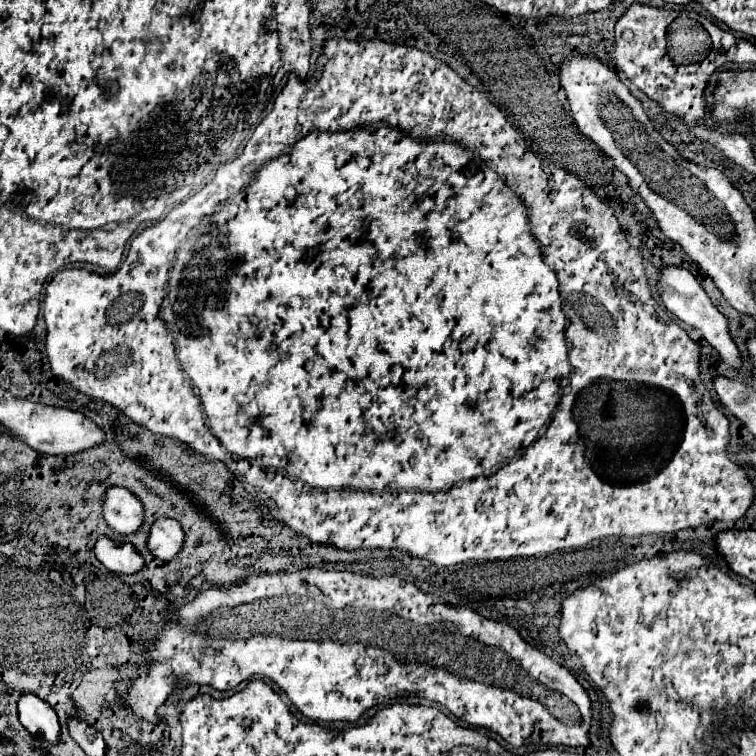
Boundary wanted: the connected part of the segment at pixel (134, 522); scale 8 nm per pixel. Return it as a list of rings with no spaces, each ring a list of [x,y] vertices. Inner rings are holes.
[[[109,487],[103,505],[103,517],[107,525],[121,535],[137,533],[145,519],[143,503],[123,487]]]

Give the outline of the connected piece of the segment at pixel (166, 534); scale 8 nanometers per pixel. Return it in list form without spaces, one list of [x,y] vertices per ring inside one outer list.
[[[159,519],[157,523],[153,523],[153,527],[149,531],[147,547],[155,557],[159,557],[163,561],[171,561],[181,553],[183,541],[185,541],[185,533],[183,533],[183,527],[179,525],[179,521]]]

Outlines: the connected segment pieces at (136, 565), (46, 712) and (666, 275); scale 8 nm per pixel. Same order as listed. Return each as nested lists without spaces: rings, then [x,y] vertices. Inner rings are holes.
[[[107,537],[97,539],[95,555],[113,573],[131,575],[145,567],[145,559],[133,549],[131,543],[117,543]]]
[[[23,695],[17,705],[19,705],[19,721],[27,731],[31,731],[31,735],[41,735],[51,745],[59,743],[61,727],[55,711],[45,701],[41,701],[37,695]]]
[[[663,267],[661,269],[661,277],[657,281],[657,293],[661,297],[661,301],[665,303],[665,307],[677,315],[683,323],[695,327],[697,331],[701,331],[701,335],[719,351],[721,359],[729,365],[739,369],[741,367],[741,359],[739,359],[739,349],[733,343],[729,329],[727,329],[727,319],[715,309],[715,305],[711,303],[709,295],[705,293],[705,289],[701,287],[701,283],[697,281],[697,277],[693,273],[689,273],[685,267]]]

